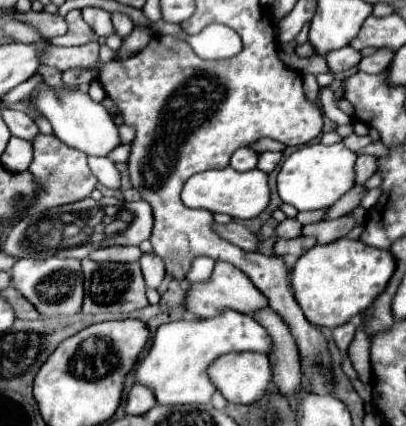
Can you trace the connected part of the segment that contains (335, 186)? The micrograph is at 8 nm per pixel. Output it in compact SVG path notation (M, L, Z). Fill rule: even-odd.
M344 143L334 145L304 145L294 151L278 173L278 195L284 203L294 205L298 211L312 211L332 207L350 187L354 187L356 153L346 149Z

